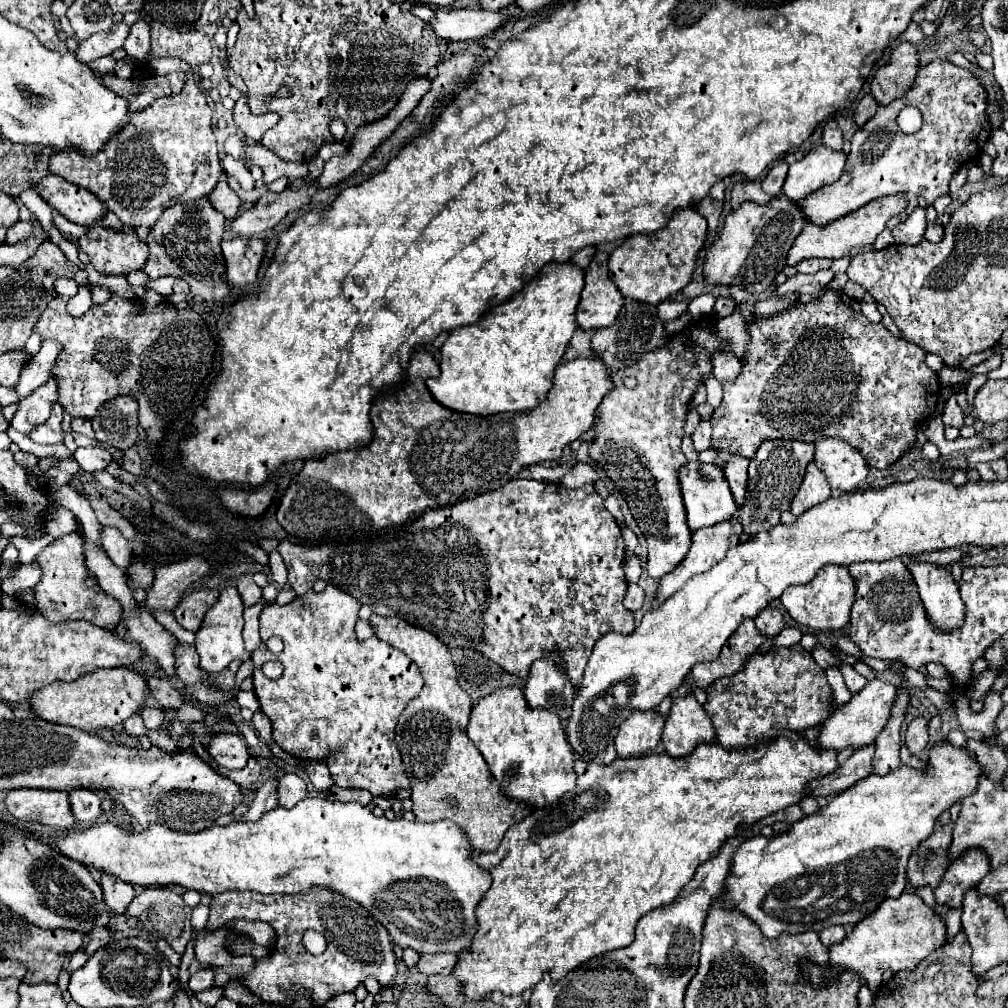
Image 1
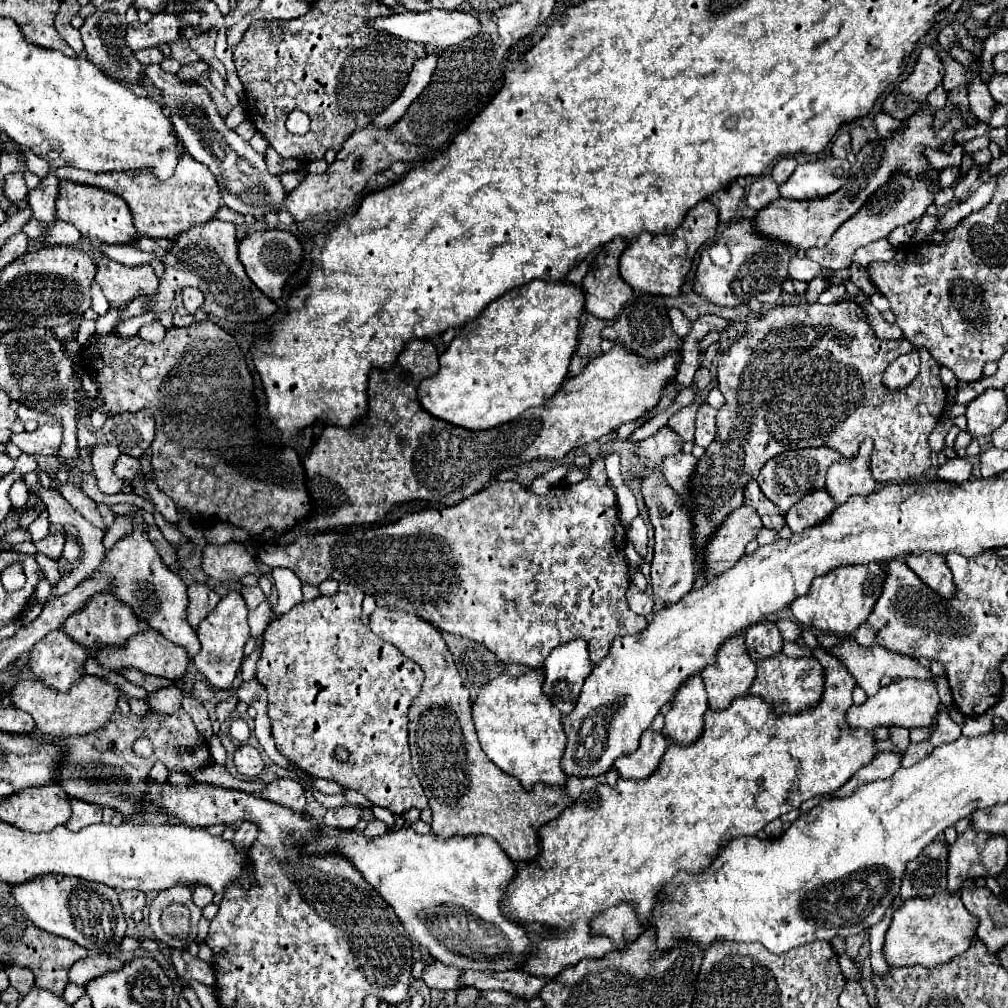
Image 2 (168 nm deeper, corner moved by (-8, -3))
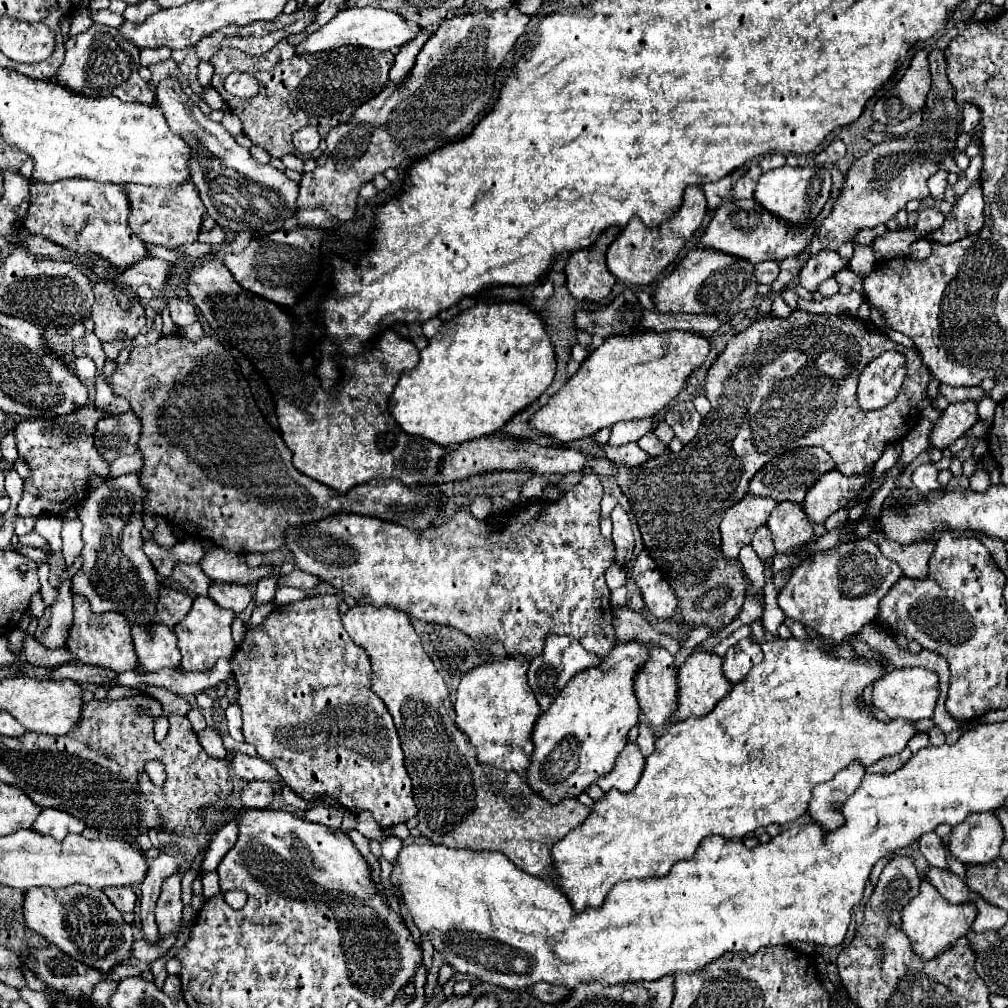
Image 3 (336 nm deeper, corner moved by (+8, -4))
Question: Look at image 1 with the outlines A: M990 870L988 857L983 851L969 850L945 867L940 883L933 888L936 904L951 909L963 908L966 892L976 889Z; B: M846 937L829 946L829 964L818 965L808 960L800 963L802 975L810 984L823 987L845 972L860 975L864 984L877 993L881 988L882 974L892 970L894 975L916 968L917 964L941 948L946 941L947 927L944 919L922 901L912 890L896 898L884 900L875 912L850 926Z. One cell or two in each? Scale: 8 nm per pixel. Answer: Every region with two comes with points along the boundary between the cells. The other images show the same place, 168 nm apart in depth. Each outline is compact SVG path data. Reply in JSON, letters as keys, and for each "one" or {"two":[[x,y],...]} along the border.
{"A":"one","B":"one"}

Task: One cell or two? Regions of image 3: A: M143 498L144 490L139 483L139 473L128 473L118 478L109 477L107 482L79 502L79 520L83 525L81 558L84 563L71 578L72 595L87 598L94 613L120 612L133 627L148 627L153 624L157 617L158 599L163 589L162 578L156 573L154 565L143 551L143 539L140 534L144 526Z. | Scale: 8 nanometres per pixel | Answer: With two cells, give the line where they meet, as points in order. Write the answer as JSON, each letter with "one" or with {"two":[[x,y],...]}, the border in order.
{"A":"one"}

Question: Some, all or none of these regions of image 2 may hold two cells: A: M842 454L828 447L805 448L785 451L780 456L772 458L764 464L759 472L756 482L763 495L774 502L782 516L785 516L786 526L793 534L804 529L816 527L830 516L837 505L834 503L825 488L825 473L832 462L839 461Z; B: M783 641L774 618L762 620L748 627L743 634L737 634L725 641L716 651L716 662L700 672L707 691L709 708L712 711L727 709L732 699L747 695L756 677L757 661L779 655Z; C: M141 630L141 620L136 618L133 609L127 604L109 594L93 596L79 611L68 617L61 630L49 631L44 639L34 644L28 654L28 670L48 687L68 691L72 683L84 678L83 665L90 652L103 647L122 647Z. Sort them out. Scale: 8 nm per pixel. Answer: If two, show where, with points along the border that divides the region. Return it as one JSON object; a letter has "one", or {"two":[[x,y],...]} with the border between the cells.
{"A":{"two":[[824,488],[813,490],[802,496],[785,515]]},"B":{"two":[[743,634],[747,652],[756,662]]},"C":{"two":[[61,630],[75,642],[83,645],[90,651]]}}

